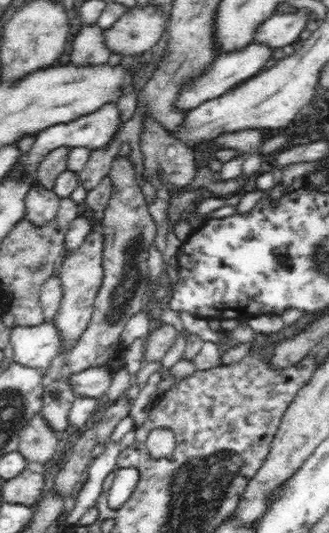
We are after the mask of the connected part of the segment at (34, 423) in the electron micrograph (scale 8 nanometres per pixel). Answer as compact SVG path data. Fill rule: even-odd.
M38 413L22 428L17 451L26 459L26 464L31 462L44 464L54 456L56 445L55 432Z

